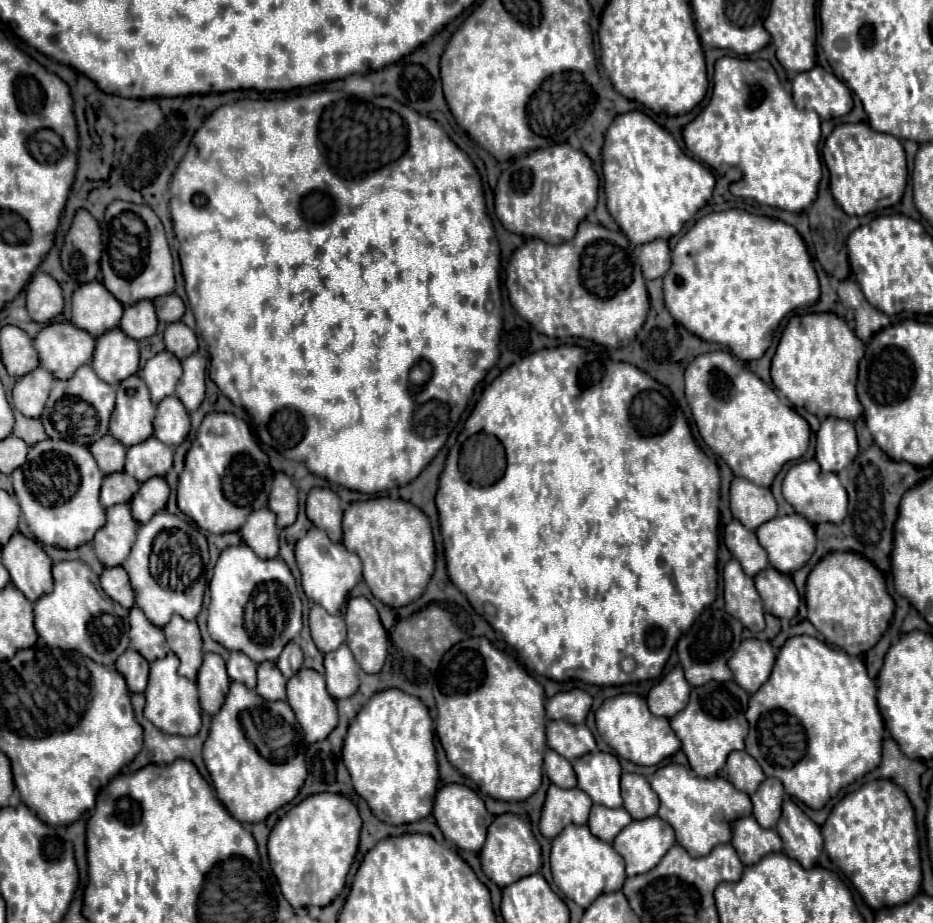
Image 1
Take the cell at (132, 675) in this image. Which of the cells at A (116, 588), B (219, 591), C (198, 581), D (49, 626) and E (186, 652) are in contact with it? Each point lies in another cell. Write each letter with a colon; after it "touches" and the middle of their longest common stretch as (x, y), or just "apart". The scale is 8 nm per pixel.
A: apart
B: apart
C: apart
D: touches (120, 654)
E: apart

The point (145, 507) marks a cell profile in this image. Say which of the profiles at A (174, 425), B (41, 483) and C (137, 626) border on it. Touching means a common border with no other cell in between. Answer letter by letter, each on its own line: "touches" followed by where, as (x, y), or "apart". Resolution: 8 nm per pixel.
A: apart
B: apart
C: apart

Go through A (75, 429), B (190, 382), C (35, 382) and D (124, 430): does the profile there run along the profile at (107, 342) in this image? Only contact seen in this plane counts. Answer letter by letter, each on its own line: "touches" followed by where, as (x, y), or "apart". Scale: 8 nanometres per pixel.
A: touches (100, 378)
B: apart
C: apart
D: touches (126, 378)

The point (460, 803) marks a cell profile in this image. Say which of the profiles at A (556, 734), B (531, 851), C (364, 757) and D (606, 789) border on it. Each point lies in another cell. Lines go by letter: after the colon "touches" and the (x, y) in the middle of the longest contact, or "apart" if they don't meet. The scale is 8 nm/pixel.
A: apart
B: touches (486, 834)
C: touches (434, 799)
D: apart

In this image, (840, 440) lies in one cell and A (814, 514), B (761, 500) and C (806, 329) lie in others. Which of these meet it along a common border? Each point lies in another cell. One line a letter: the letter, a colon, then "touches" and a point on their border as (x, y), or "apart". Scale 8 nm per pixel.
A: touches (823, 470)
B: apart
C: touches (838, 418)

